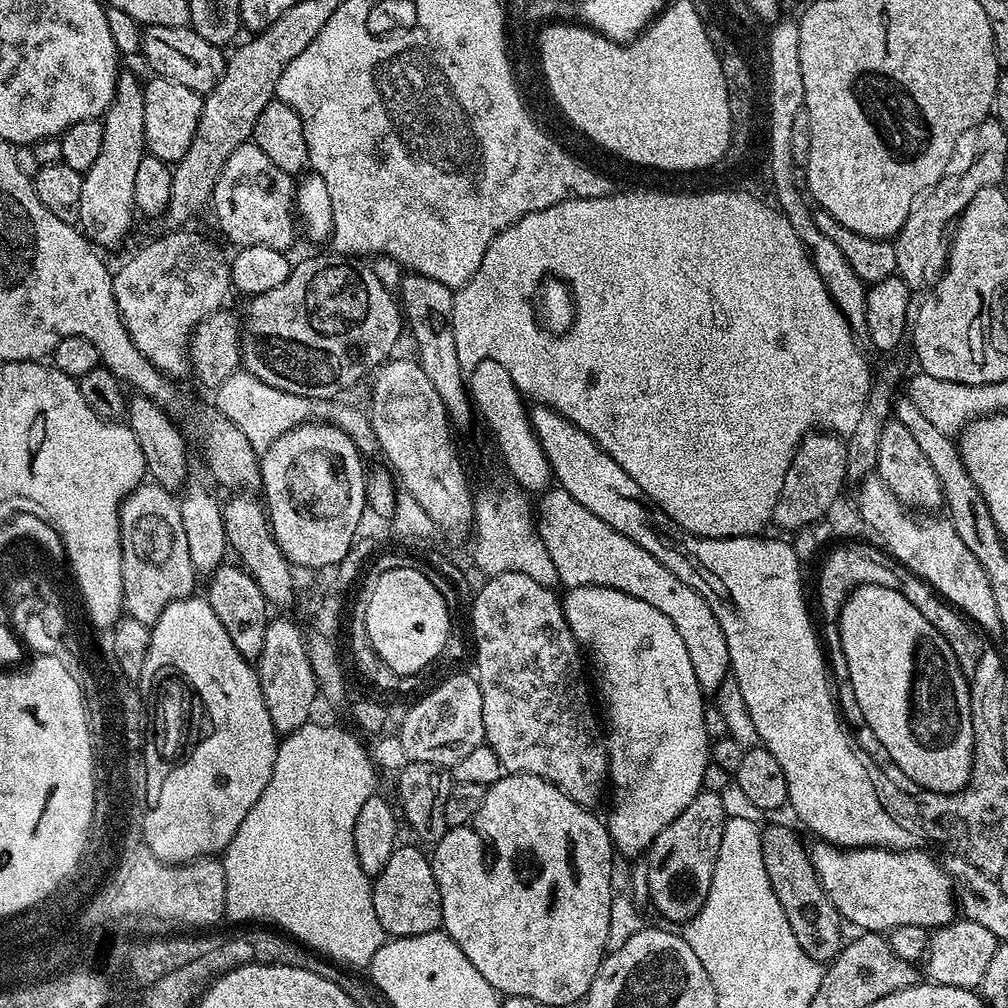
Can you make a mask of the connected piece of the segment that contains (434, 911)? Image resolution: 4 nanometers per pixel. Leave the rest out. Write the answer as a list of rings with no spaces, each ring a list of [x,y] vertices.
[[[397,846],[392,851],[390,862],[386,862],[384,869],[374,877],[372,897],[374,898],[374,914],[378,914],[378,922],[382,922],[382,930],[389,937],[430,934],[443,925],[442,898],[438,894],[438,882],[434,878],[431,859],[425,853],[423,856],[416,848]]]

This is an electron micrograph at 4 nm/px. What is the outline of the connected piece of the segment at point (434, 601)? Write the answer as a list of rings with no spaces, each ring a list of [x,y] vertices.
[[[419,567],[386,570],[370,589],[372,593],[365,603],[366,631],[382,662],[386,662],[397,677],[404,678],[439,661],[447,634],[453,631],[454,624],[448,617],[450,605],[424,571]]]

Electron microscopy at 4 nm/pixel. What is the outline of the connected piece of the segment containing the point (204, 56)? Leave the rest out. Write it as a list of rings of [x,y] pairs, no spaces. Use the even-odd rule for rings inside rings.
[[[147,25],[141,31],[141,55],[145,56],[156,76],[178,82],[187,89],[206,94],[219,82],[224,73],[225,53],[216,44],[207,42],[190,26],[166,27]]]

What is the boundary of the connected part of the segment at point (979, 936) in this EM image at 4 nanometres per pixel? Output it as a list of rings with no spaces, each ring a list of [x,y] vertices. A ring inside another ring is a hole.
[[[963,918],[935,929],[928,938],[928,950],[924,953],[922,972],[931,983],[955,988],[979,989],[982,978],[986,978],[986,969],[998,947],[998,941],[986,926],[970,922]]]

